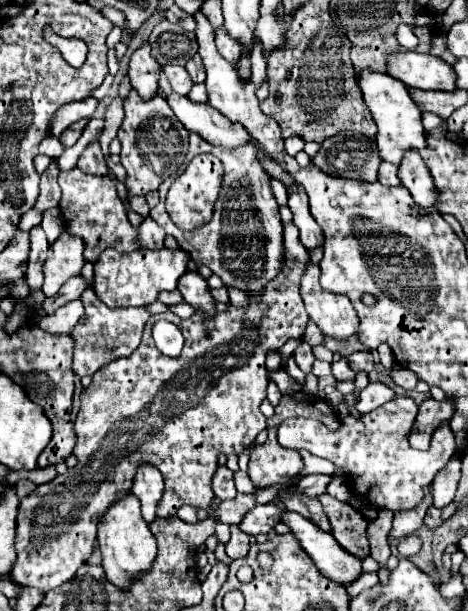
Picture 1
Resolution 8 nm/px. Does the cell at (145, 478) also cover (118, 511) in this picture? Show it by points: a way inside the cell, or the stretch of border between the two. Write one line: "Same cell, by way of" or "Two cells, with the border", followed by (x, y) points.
Two cells, with the border (131, 490), (134, 492), (134, 495), (138, 497), (139, 502), (141, 503), (142, 515), (144, 516), (146, 523), (149, 524)

